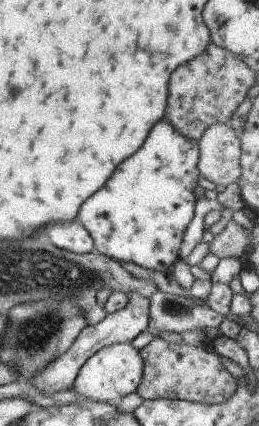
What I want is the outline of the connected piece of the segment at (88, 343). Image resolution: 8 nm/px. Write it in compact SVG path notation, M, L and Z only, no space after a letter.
M129 293L128 304L121 311L116 311L108 315L104 322L95 325L88 325L79 337L72 343L64 354L52 361L43 371L27 379L34 386L43 391L63 391L74 387L75 380L92 355L99 353L104 347L118 343L131 343L141 332L149 330L150 322L150 298L140 293Z

